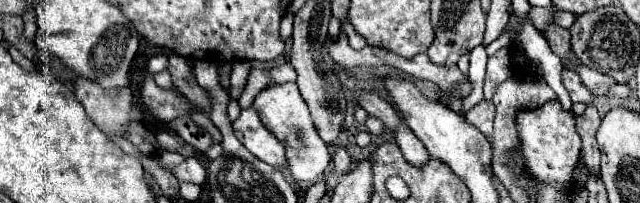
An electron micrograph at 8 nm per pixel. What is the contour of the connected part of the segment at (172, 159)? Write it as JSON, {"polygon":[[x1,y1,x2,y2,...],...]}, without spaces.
{"polygon":[[164,151,159,156,159,163,163,168,171,168,176,165,179,165,185,160,185,157,182,155,176,153,176,152,170,152,170,151]]}

